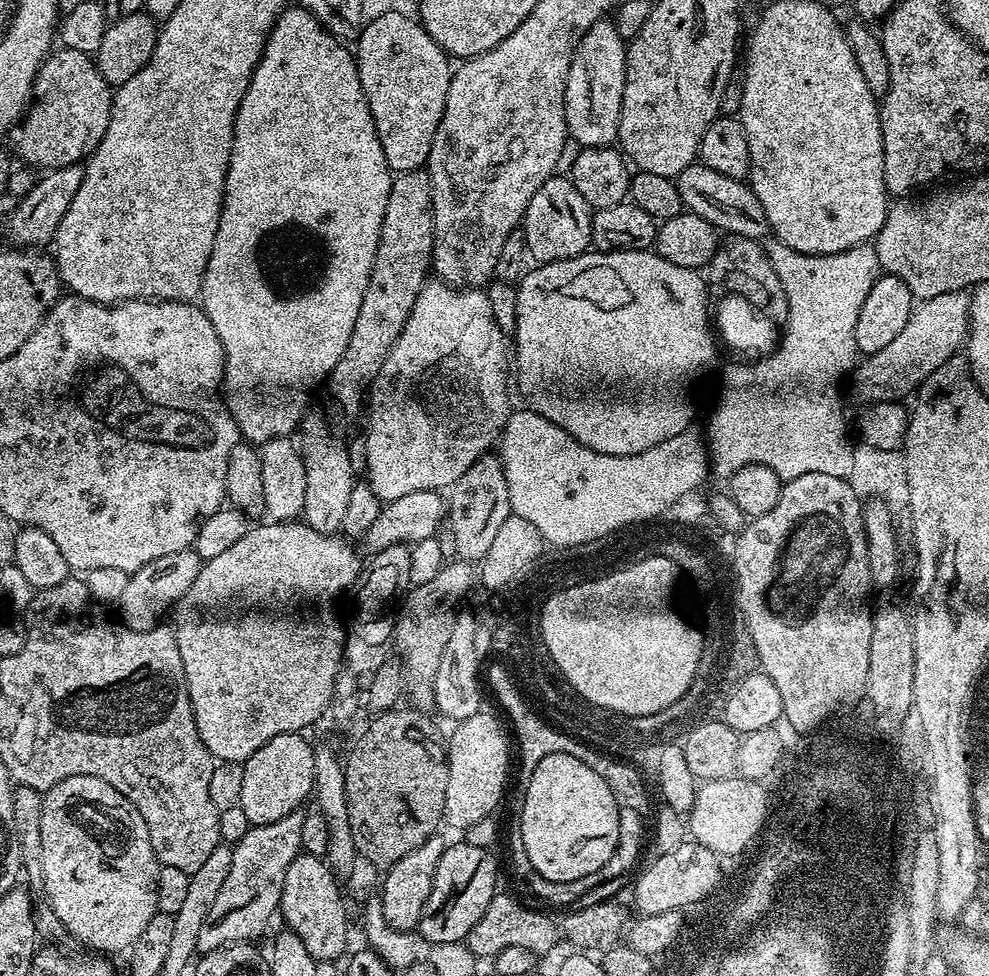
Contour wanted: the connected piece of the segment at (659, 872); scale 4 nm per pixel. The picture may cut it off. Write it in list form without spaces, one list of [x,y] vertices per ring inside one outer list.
[[[685,842],[673,852],[657,855],[654,859],[656,861],[641,874],[640,881],[636,884],[636,904],[641,908],[641,913],[661,913],[662,910],[668,910],[669,905],[682,904],[703,896],[719,879],[716,861],[713,859],[716,854],[701,844]]]

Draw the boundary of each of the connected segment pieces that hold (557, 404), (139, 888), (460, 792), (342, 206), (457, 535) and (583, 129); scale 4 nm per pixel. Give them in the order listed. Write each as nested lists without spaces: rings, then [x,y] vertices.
[[[589,250],[569,260],[533,267],[519,277],[516,288],[514,339],[520,388],[526,395],[532,396],[530,404],[535,411],[550,418],[559,428],[565,428],[569,436],[596,452],[629,456],[642,450],[650,450],[650,446],[658,446],[658,442],[666,442],[666,438],[674,438],[674,434],[689,431],[691,424],[688,423],[692,420],[692,383],[696,380],[696,371],[712,360],[709,323],[710,292],[706,287],[705,277],[695,268],[683,268],[674,266],[674,262],[666,262],[666,258],[656,255],[652,250]]]
[[[71,776],[43,793],[42,876],[46,902],[62,922],[64,932],[100,954],[131,949],[158,911],[158,880],[162,867],[150,842],[142,814],[110,782],[93,776]]]
[[[481,710],[459,721],[450,733],[452,745],[446,755],[448,785],[444,815],[447,823],[457,824],[460,830],[497,811],[495,808],[508,788],[508,775],[511,772],[513,775],[514,740],[501,720],[494,713]]]
[[[277,19],[273,24],[268,34],[268,42],[264,46],[264,54],[256,69],[252,71],[252,79],[249,80],[248,88],[236,111],[232,153],[224,183],[224,205],[220,211],[218,234],[214,238],[214,246],[204,271],[198,297],[204,313],[210,318],[224,347],[222,388],[226,393],[228,410],[234,418],[239,435],[256,446],[275,436],[288,436],[297,431],[305,415],[303,412],[304,403],[308,400],[307,392],[315,386],[316,380],[323,381],[331,373],[332,367],[344,357],[350,334],[354,334],[358,306],[362,306],[362,298],[370,282],[372,263],[380,241],[382,218],[386,214],[390,186],[394,179],[379,144],[379,136],[375,132],[375,122],[372,120],[362,82],[359,80],[359,70],[353,53],[348,53],[326,29],[320,28],[319,19],[284,19]]]
[[[485,454],[458,478],[446,496],[446,520],[452,523],[452,540],[461,561],[480,562],[487,554],[502,522],[513,513],[510,506],[510,486],[506,486],[504,466],[499,455]]]
[[[617,31],[612,38],[612,58],[608,54],[594,54],[608,52],[608,40],[608,34],[598,34],[596,38],[585,36],[574,51],[573,62],[565,82],[563,102],[567,135],[581,147],[609,147],[619,139],[617,128],[620,125],[622,94],[625,90],[626,42]]]

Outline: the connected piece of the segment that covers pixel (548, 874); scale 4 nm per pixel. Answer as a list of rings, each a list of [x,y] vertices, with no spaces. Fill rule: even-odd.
[[[551,754],[534,766],[522,793],[524,805],[518,818],[526,858],[550,882],[572,882],[594,874],[610,862],[619,844],[621,807],[603,778],[586,762],[570,754]]]

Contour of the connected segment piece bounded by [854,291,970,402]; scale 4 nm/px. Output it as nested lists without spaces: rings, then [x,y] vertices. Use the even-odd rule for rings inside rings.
[[[967,291],[938,294],[929,300],[921,300],[915,305],[898,338],[888,343],[883,350],[873,356],[864,356],[855,365],[856,392],[861,401],[878,400],[899,401],[907,392],[915,393],[924,381],[932,377],[944,364],[953,359],[956,351],[961,351],[968,338],[968,305],[970,296]]]

